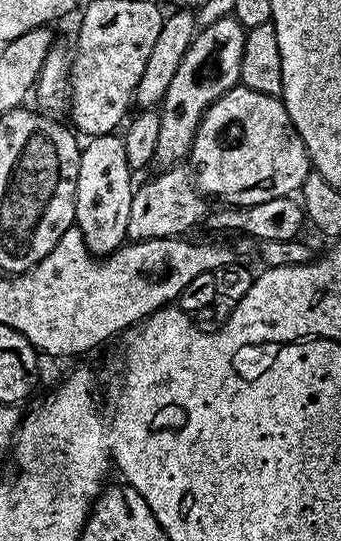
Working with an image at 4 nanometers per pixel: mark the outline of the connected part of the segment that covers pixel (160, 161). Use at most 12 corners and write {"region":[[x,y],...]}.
{"region":[[245,29],[196,34],[158,108],[153,160],[188,158],[207,106],[239,83]]}

